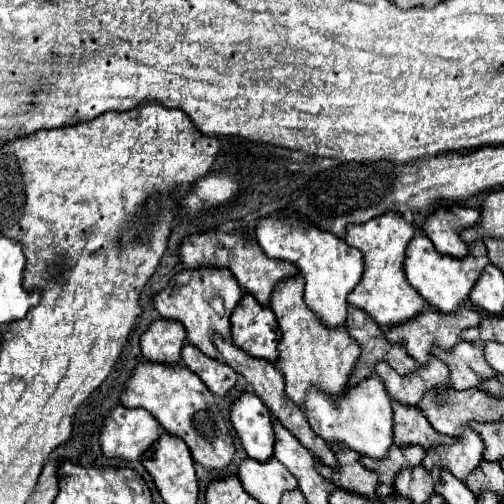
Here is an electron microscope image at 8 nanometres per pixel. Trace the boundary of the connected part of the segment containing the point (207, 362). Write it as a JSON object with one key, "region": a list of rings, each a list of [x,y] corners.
{"region":[[[184,344],[182,362],[194,374],[198,374],[200,380],[218,396],[224,396],[236,384],[236,372],[228,368],[228,364],[206,356],[192,344]]]}

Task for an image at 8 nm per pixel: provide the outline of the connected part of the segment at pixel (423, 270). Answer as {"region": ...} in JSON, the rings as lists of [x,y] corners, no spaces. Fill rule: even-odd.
{"region":[[[416,234],[408,248],[406,248],[406,258],[404,258],[404,272],[408,282],[422,294],[422,298],[430,304],[436,306],[440,312],[454,312],[460,304],[468,300],[468,294],[476,280],[480,278],[482,270],[490,264],[486,256],[486,248],[482,240],[476,240],[468,246],[468,254],[464,258],[452,258],[446,254],[436,252],[434,244],[426,234]]]}

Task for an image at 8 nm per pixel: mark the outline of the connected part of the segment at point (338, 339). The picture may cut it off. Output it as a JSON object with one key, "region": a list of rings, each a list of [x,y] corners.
{"region":[[[292,276],[280,280],[274,286],[270,308],[276,314],[278,326],[282,330],[282,340],[278,342],[278,360],[276,366],[284,374],[286,380],[286,394],[292,402],[302,404],[306,390],[314,384],[322,392],[328,394],[342,394],[348,382],[348,376],[360,356],[360,346],[344,326],[328,328],[320,322],[320,318],[304,304],[304,278]]]}

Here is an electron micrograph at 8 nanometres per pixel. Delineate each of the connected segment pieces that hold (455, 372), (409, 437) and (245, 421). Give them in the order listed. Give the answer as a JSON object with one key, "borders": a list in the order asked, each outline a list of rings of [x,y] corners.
{"borders":[[[[460,340],[452,350],[434,348],[434,356],[438,356],[450,368],[450,386],[456,390],[466,390],[480,386],[482,378],[492,378],[496,372],[484,360],[484,342],[464,342]]],[[[392,400],[392,408],[394,408],[394,444],[398,446],[418,444],[422,448],[430,448],[436,444],[454,444],[454,438],[436,432],[418,408],[400,404],[396,400]]],[[[250,392],[238,396],[230,406],[230,422],[250,458],[268,460],[274,452],[274,430],[270,410],[264,402]]]]}

